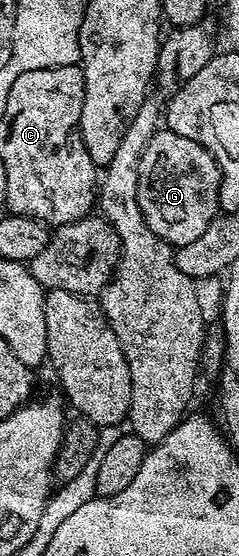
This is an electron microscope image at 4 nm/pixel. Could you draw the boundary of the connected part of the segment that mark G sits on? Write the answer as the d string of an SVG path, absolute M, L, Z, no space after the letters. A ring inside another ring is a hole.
M161 129L150 137L146 149L142 153L142 161L138 161L138 209L142 209L142 217L146 217L146 225L162 237L162 241L171 243L173 248L190 245L214 221L220 211L220 170L218 161L198 141L190 141L190 137L178 137L178 133Z

